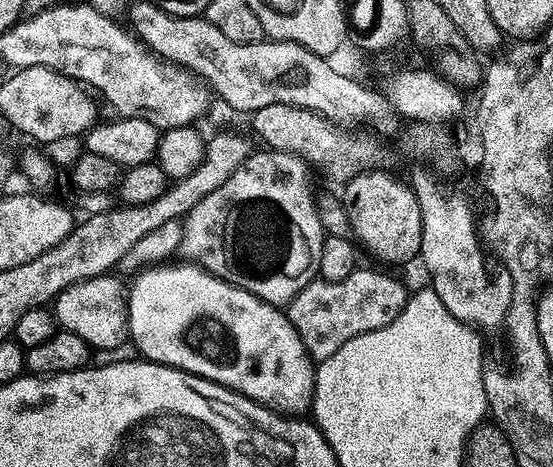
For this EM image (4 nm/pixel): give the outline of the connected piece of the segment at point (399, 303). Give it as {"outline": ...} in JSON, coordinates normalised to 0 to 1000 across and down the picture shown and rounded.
{"outline":[[[651,570],[629,595],[615,604],[571,595],[535,638],[528,638],[521,653],[521,675],[524,685],[553,685],[553,694],[571,694],[586,698],[582,711],[586,719],[561,719],[568,737],[586,737],[593,767],[622,741],[644,715],[665,715],[665,707],[687,707],[687,698],[702,698],[709,681],[716,681],[731,664],[738,640],[738,623],[712,591],[703,591],[698,582],[682,582],[676,574]]]}

